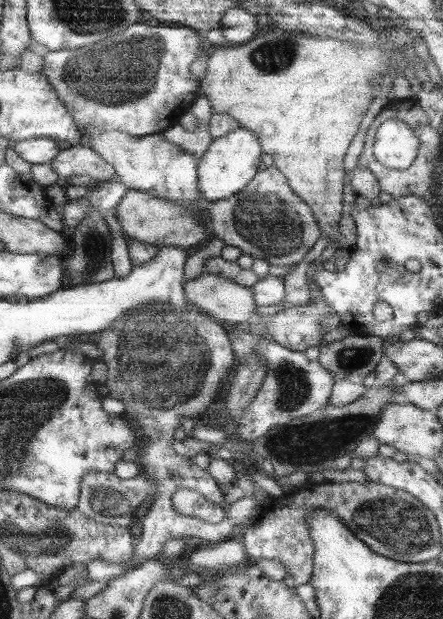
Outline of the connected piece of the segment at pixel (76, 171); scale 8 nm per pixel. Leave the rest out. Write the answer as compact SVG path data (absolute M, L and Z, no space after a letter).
M76 144L62 149L50 163L59 179L88 175L95 183L103 183L117 175L115 167L100 157L89 144Z

